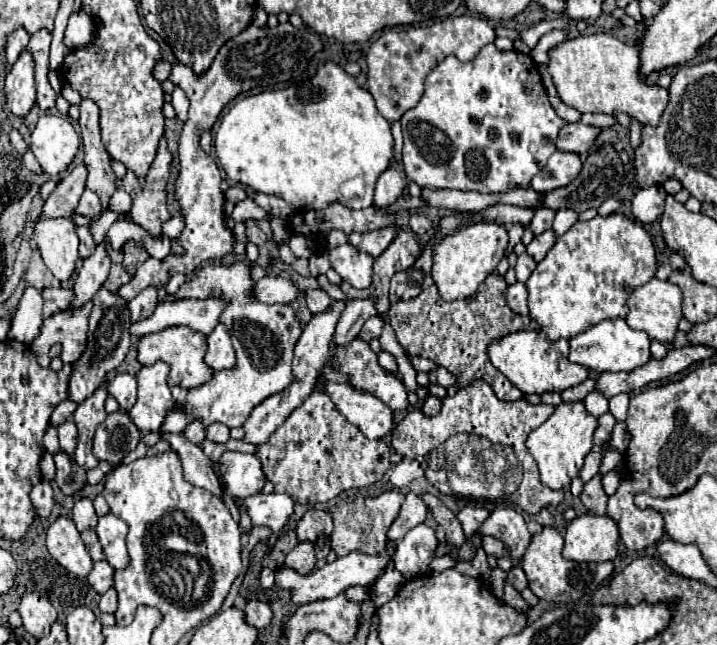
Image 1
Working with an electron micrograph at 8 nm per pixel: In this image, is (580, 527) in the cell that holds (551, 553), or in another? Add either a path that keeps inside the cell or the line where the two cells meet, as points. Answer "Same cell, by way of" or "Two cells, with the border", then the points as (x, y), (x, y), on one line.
Two cells, with the border (564, 535), (564, 545)

